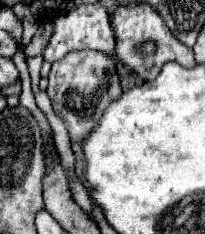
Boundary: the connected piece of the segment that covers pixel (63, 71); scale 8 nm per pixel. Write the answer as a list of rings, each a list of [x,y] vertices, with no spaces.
[[[96,50],[68,52],[62,60],[52,64],[48,80],[48,96],[52,100],[54,112],[64,120],[70,138],[76,142],[82,142],[86,138],[86,132],[96,124],[106,106],[122,94],[116,60],[110,54]]]

